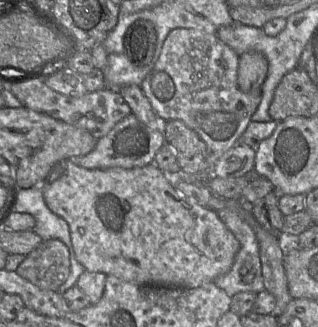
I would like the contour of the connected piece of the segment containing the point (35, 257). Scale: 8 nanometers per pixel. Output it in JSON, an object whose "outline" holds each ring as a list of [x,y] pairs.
{"outline":[[[58,239],[42,241],[25,256],[16,273],[37,287],[58,292],[70,275],[67,246]]]}

